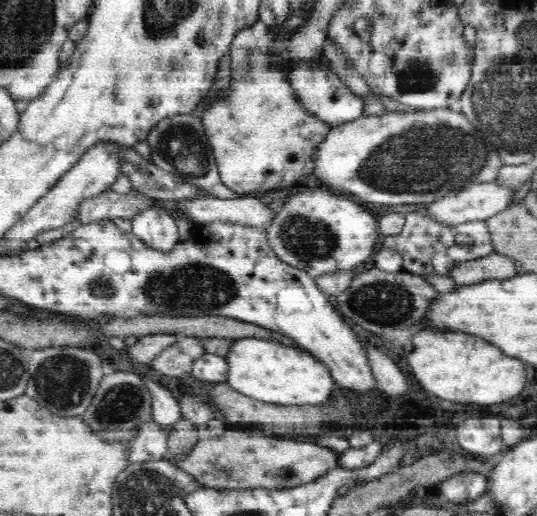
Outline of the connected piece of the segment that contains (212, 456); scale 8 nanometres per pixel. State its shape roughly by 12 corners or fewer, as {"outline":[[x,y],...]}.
{"outline":[[228,429],[176,466],[214,489],[290,489],[340,469],[306,441]]}

